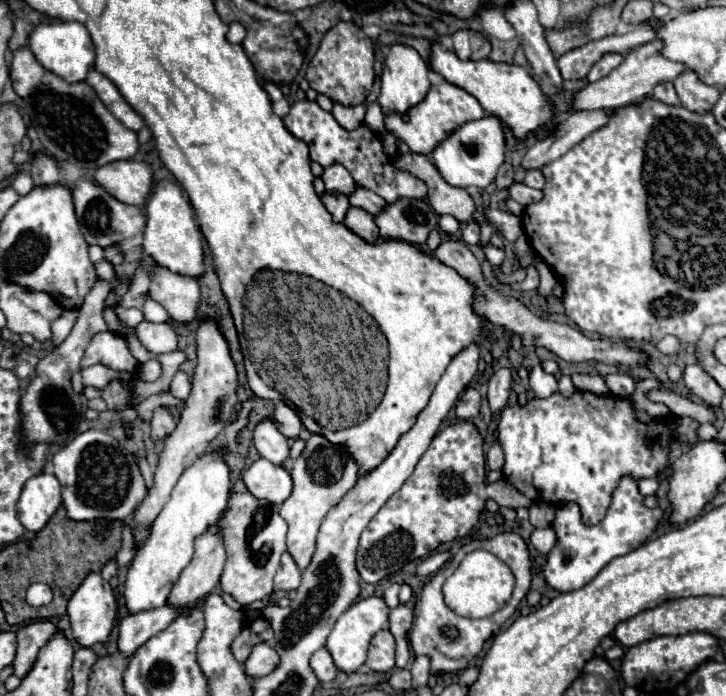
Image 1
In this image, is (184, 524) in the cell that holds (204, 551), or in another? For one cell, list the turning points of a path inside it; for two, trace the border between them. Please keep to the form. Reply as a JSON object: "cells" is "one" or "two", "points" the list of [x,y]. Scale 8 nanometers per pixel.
{"cells":"two","points":[[167,603],[169,594],[177,583],[181,572],[193,559],[195,540],[211,524],[218,523]]}

